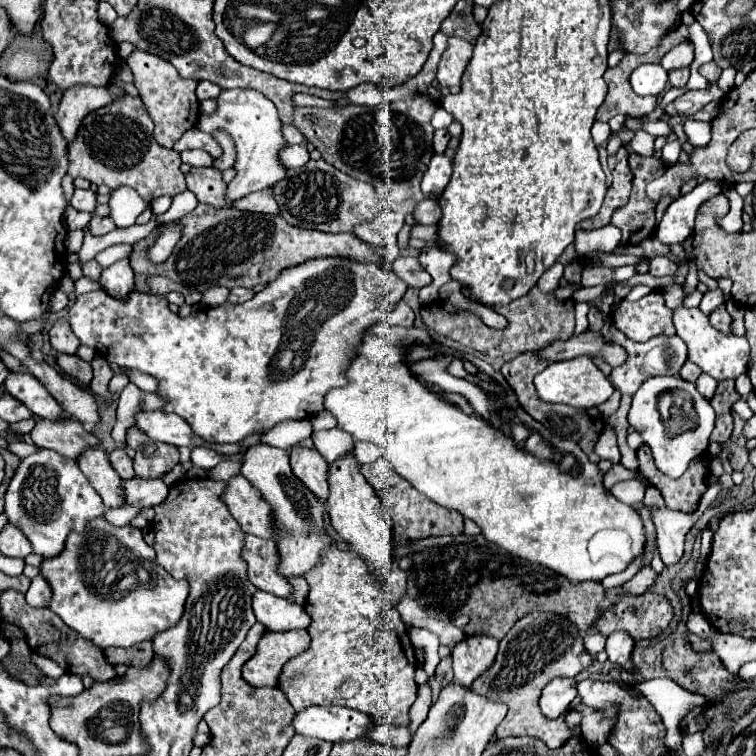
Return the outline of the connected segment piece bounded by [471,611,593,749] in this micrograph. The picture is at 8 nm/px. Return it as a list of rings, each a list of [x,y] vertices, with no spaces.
[[[535,611],[519,619],[509,629],[509,633],[499,643],[499,653],[497,653],[495,663],[481,677],[477,677],[477,681],[473,681],[471,691],[491,701],[507,703],[509,711],[503,723],[495,731],[497,739],[529,735],[529,737],[541,739],[549,749],[557,749],[575,733],[575,729],[567,725],[565,717],[547,719],[539,711],[539,705],[537,705],[539,695],[543,687],[555,677],[577,675],[591,661],[593,657],[587,655],[583,647],[583,639],[579,637],[575,625],[569,619],[555,613]]]

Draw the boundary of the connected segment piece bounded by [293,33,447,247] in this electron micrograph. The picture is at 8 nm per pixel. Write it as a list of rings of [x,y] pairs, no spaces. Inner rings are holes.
[[[437,33],[433,37],[433,49],[423,69],[417,73],[417,77],[399,87],[389,89],[385,93],[385,99],[375,107],[369,109],[361,109],[359,105],[335,105],[329,109],[295,107],[293,125],[303,133],[307,143],[313,143],[325,161],[327,155],[331,155],[333,159],[331,165],[335,165],[339,171],[359,181],[371,183],[377,189],[377,195],[383,201],[387,201],[387,211],[381,213],[385,217],[377,217],[375,221],[367,223],[365,233],[355,233],[365,243],[381,247],[397,245],[397,233],[401,231],[405,217],[413,211],[413,205],[423,199],[419,183],[433,157],[431,117],[437,111],[437,103],[431,101],[428,89],[431,81],[435,79],[437,63],[445,47],[447,47],[447,35]],[[379,111],[381,111],[381,123],[379,123]],[[307,113],[315,115],[317,123],[307,123],[305,119]]]

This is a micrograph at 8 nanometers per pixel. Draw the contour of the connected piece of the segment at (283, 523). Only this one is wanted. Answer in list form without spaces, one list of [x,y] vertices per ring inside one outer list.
[[[257,443],[243,453],[241,475],[261,491],[261,497],[269,503],[273,513],[273,529],[275,529],[275,543],[279,553],[279,575],[285,579],[289,577],[303,577],[311,569],[321,565],[321,549],[333,547],[337,541],[325,531],[325,503],[319,501],[291,471],[289,455],[285,449],[271,447],[267,443]]]

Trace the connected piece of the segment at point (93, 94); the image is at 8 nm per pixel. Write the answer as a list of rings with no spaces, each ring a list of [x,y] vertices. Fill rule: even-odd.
[[[89,85],[67,89],[67,93],[63,93],[59,111],[55,115],[55,121],[59,123],[59,129],[65,137],[65,141],[73,143],[81,121],[91,111],[95,111],[111,101],[113,101],[113,95],[109,93],[109,89],[95,89]]]

